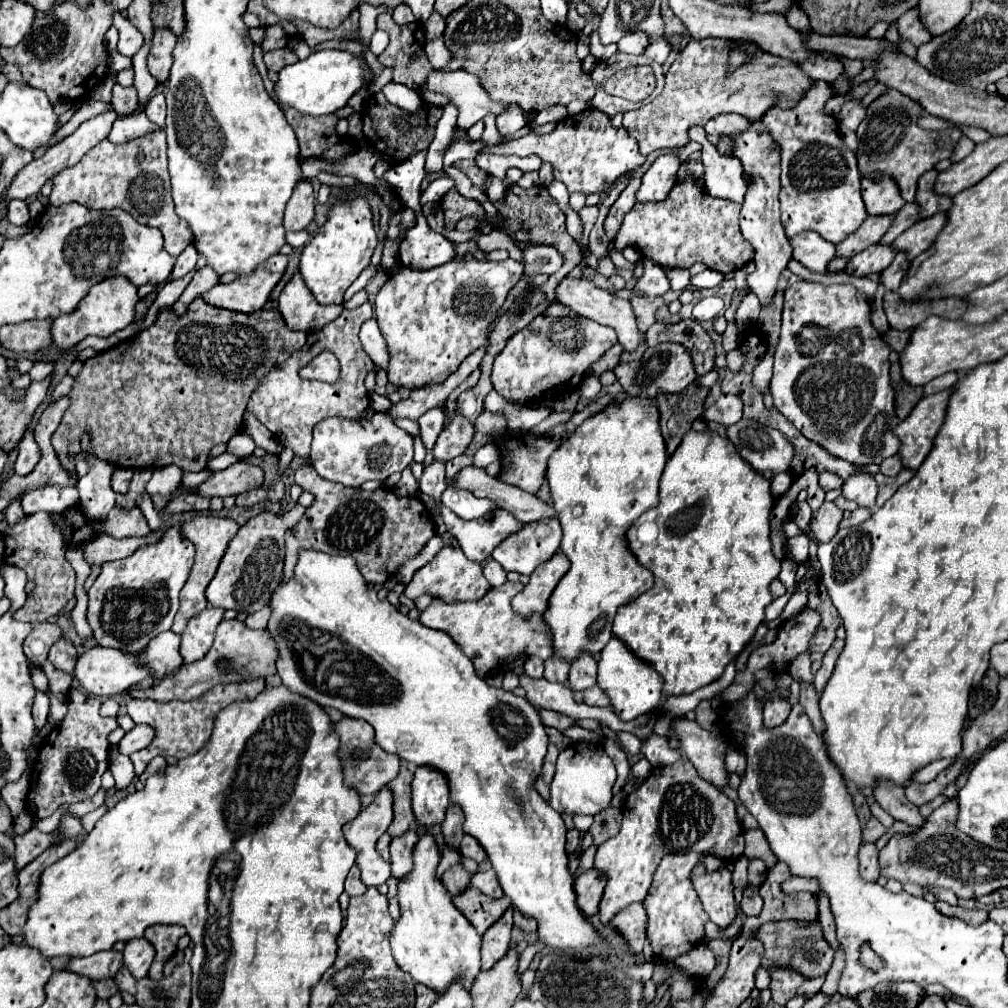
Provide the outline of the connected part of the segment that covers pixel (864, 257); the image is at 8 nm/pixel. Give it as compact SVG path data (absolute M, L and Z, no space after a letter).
M872 245L872 247L864 249L862 253L854 255L848 261L844 271L848 275L868 277L872 273L882 273L892 263L894 257L896 257L896 251L892 251L890 245Z

